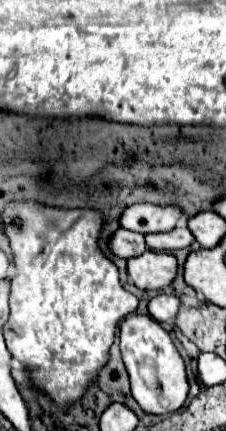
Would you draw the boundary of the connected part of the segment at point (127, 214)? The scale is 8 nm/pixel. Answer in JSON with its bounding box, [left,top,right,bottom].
[120,204,184,232]

